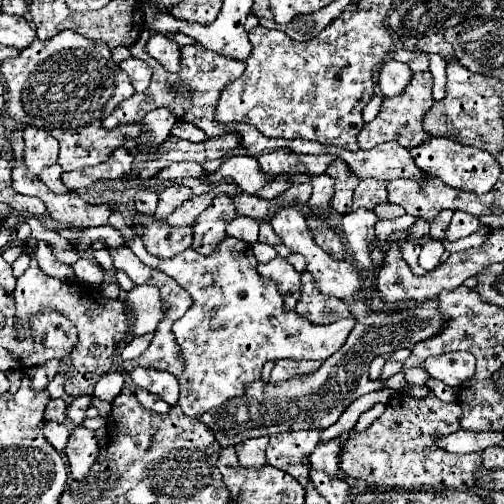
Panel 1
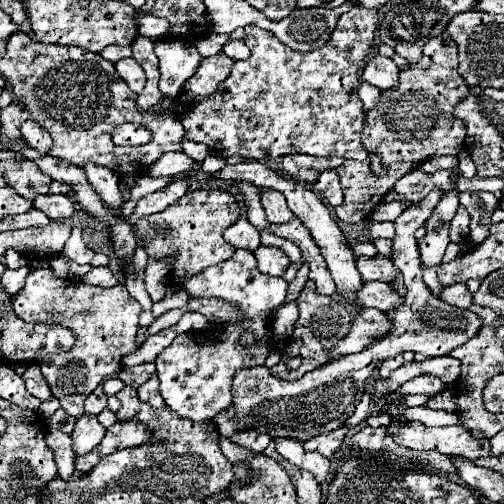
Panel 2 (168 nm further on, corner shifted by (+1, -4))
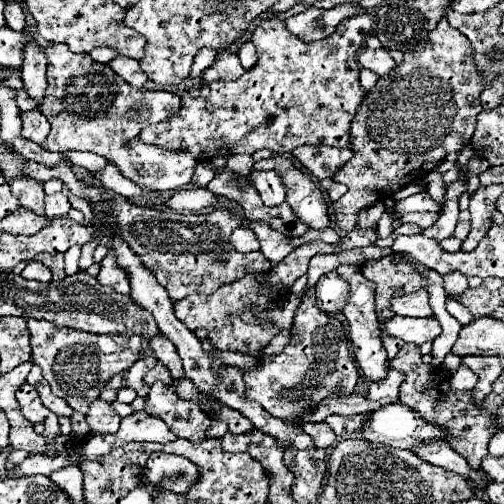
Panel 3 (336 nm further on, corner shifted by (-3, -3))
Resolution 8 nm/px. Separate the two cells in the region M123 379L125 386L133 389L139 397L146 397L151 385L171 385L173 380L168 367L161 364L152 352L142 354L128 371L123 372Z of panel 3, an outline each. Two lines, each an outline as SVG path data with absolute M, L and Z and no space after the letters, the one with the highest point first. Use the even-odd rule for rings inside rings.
M152 352L142 354L140 359L138 359L138 361L128 369L128 371L123 372L125 386L133 389L133 391L137 393L137 396L146 397L151 386L146 385L143 378L145 376L145 372L147 372L153 364L157 363L158 360Z
M158 360L157 364L153 364L147 372L145 372L145 376L143 378L144 383L146 385L151 386L157 383L161 383L164 385L171 385L172 376L168 367L166 365L161 364L161 361Z

